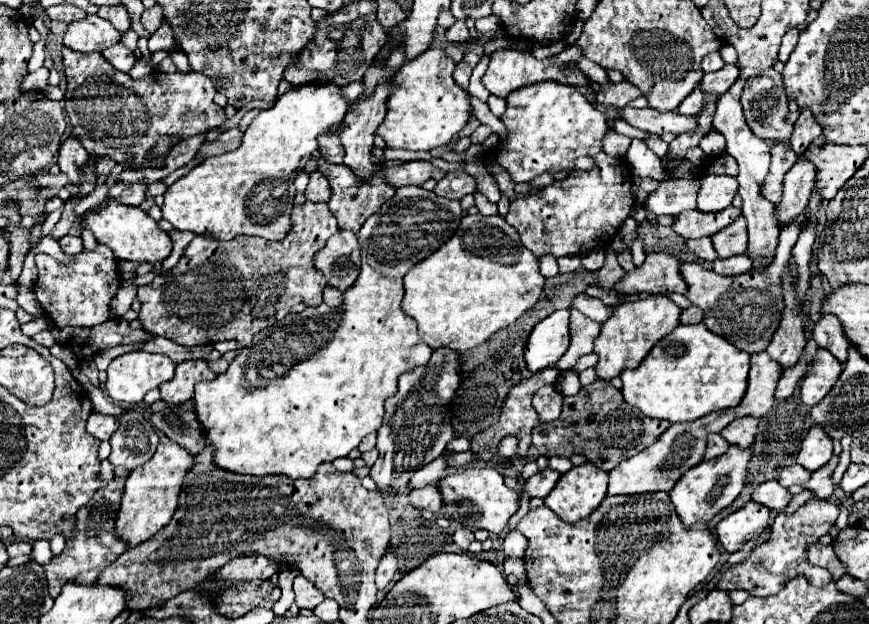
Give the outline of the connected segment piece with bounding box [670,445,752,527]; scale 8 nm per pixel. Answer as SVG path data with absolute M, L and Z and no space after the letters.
M730 445L724 455L698 463L690 471L686 471L682 479L676 481L676 485L670 491L670 499L686 527L696 521L710 521L718 511L728 507L740 495L746 483L750 457L752 457L752 447L742 449L738 445Z

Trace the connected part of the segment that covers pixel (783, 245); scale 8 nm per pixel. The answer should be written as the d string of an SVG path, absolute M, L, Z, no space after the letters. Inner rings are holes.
M804 213L798 215L792 225L780 231L776 257L770 263L770 267L766 267L764 271L750 271L738 277L722 277L712 269L704 269L698 263L684 263L682 267L684 281L688 283L686 297L692 301L692 305L698 305L704 311L704 325L712 333L724 337L728 343L738 347L740 351L746 351L750 355L764 351L772 341L776 329L780 327L780 319L784 311L782 275L788 265L788 251L792 249L792 243L796 243L800 223L804 223ZM730 289L736 291L736 297L732 299L730 299Z

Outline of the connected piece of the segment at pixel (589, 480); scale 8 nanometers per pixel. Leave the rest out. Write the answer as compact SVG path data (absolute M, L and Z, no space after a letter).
M586 461L560 475L556 487L544 505L550 507L562 521L576 523L588 517L604 499L608 487L608 473Z

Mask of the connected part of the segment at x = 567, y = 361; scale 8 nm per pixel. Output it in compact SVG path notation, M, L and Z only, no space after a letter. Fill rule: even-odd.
M572 309L570 313L572 313L570 315L570 347L564 353L564 357L556 363L556 369L558 371L572 369L582 355L592 353L594 339L600 333L600 323L588 319L586 315L582 315L576 309Z

